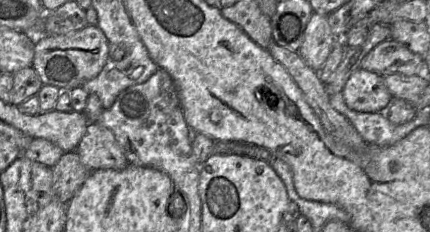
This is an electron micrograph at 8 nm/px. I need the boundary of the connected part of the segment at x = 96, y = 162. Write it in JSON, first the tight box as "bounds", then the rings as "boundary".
{"bounds":[76,123,129,171],"boundary":[[[88,123],[76,152],[91,171],[123,170],[129,165],[112,131],[98,123]]]}

